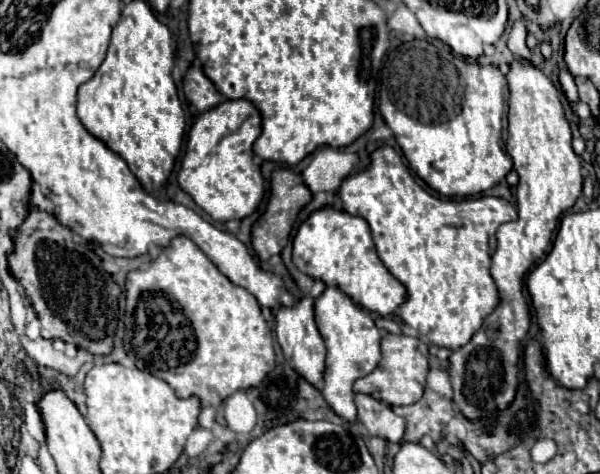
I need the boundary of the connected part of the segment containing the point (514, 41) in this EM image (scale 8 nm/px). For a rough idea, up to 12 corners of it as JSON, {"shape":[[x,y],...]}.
{"shape":[[517,20],[509,34],[509,50],[515,59],[531,62],[525,44],[527,30]]}

